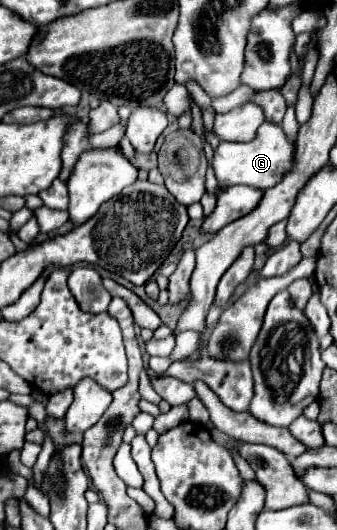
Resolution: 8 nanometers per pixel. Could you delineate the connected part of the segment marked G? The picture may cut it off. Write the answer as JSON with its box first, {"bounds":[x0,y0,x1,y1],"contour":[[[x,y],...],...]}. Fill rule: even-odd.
{"bounds":[211,122,293,190],"contour":[[[263,122],[261,128],[257,130],[255,138],[249,142],[221,142],[213,150],[211,168],[215,172],[217,186],[221,190],[227,190],[235,184],[265,190],[269,186],[275,186],[281,180],[283,172],[289,170],[291,160],[293,160],[293,142],[289,142],[285,138],[285,132],[281,130],[281,126],[271,124],[271,122]]]}

